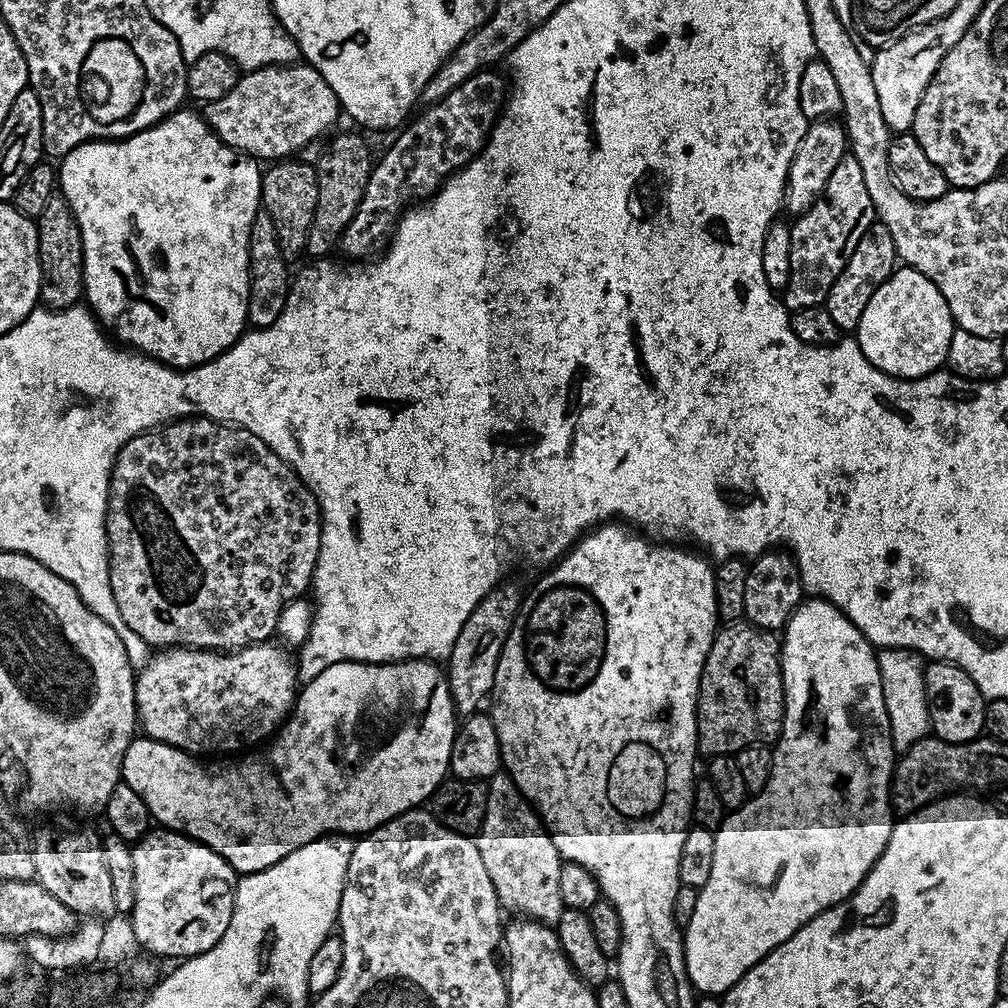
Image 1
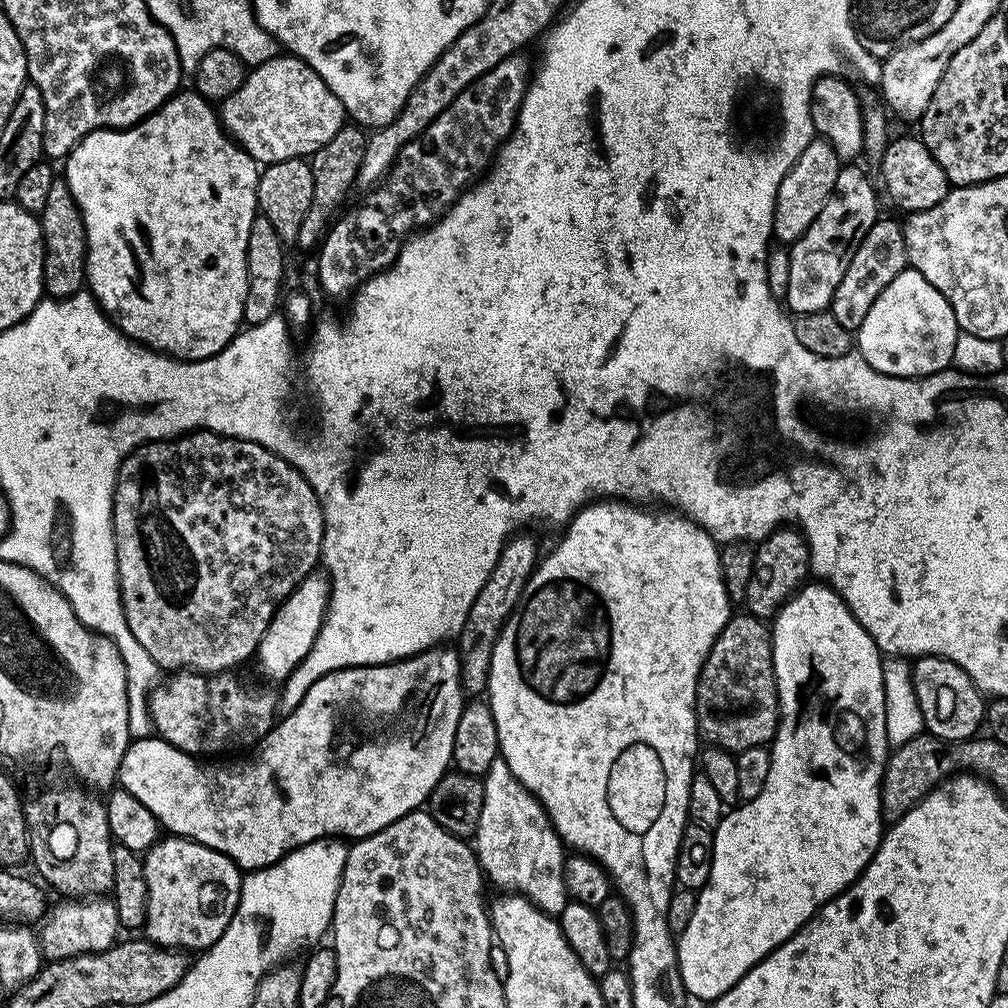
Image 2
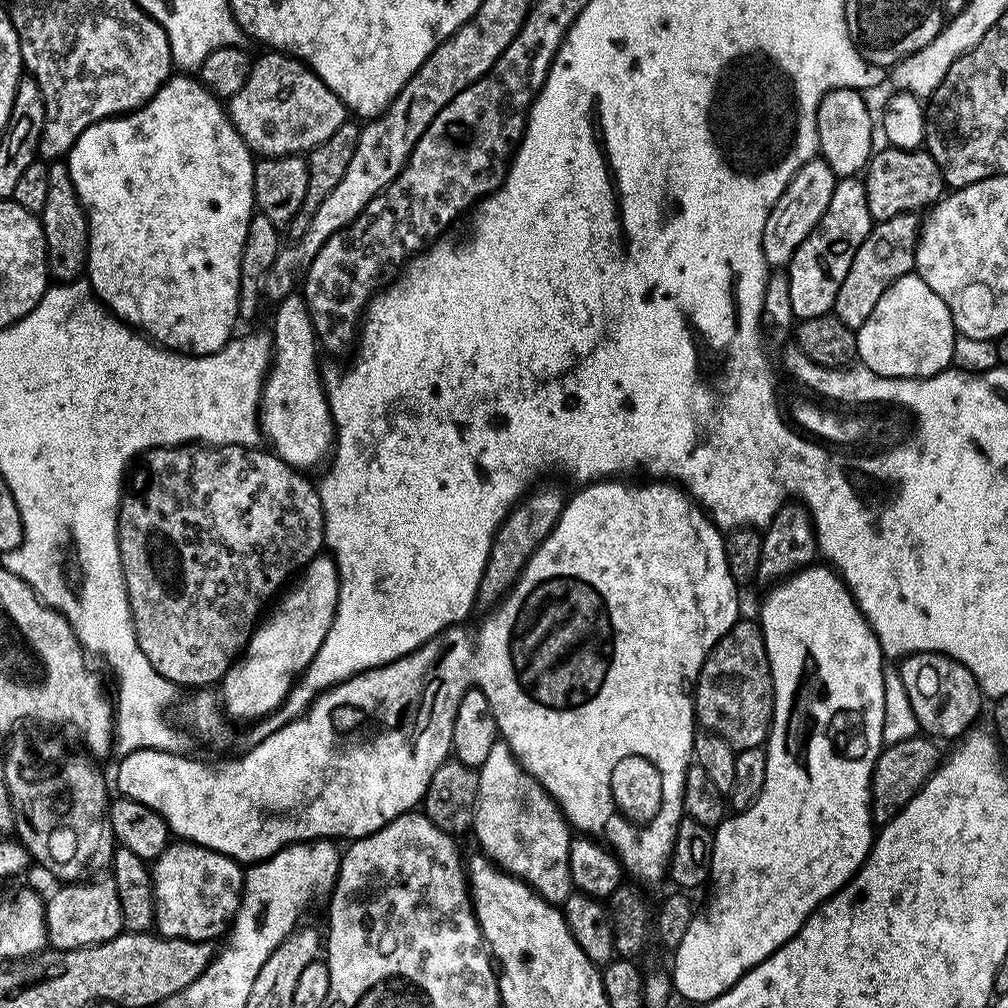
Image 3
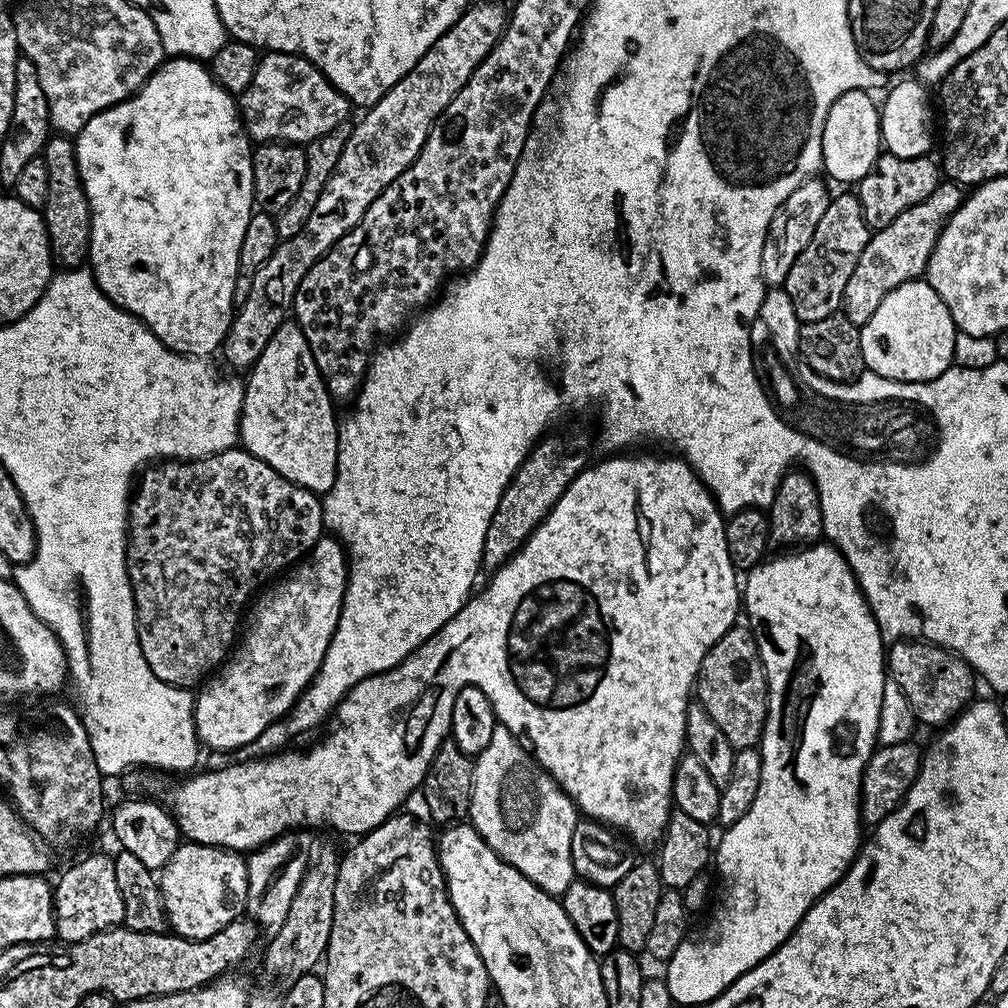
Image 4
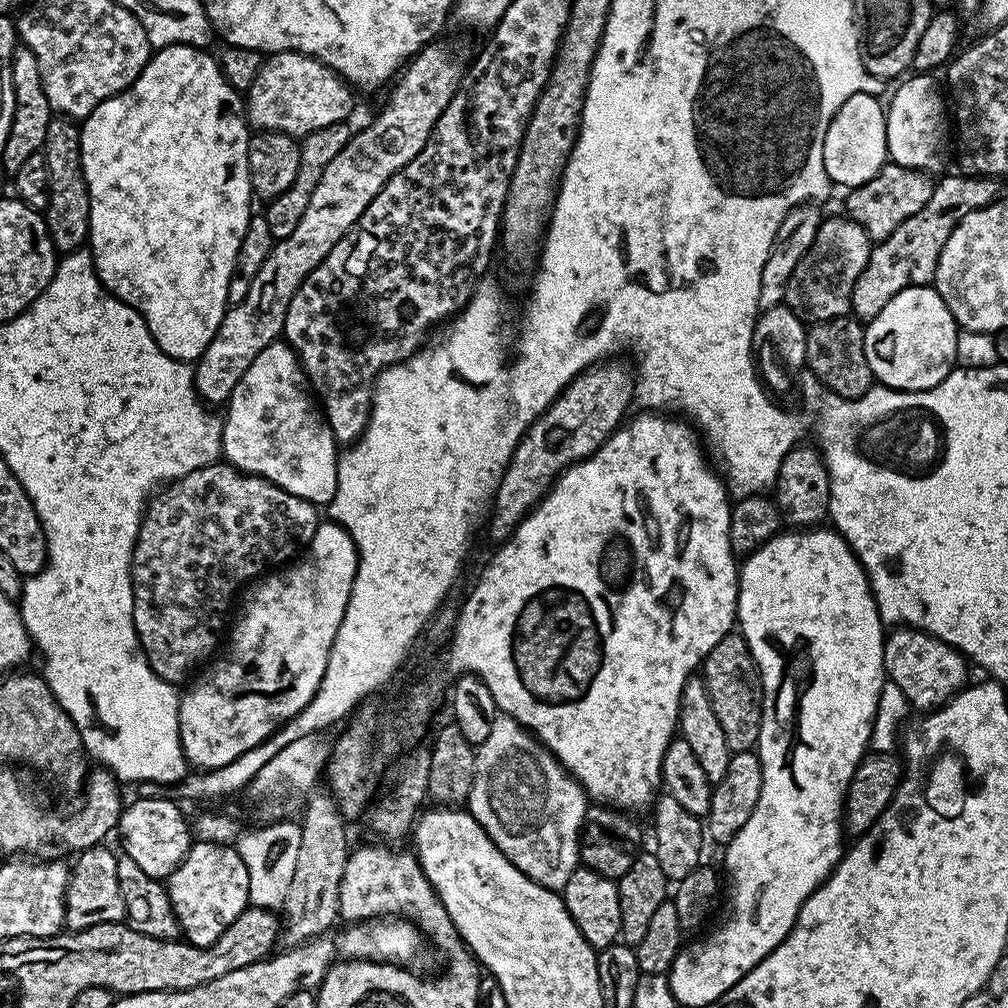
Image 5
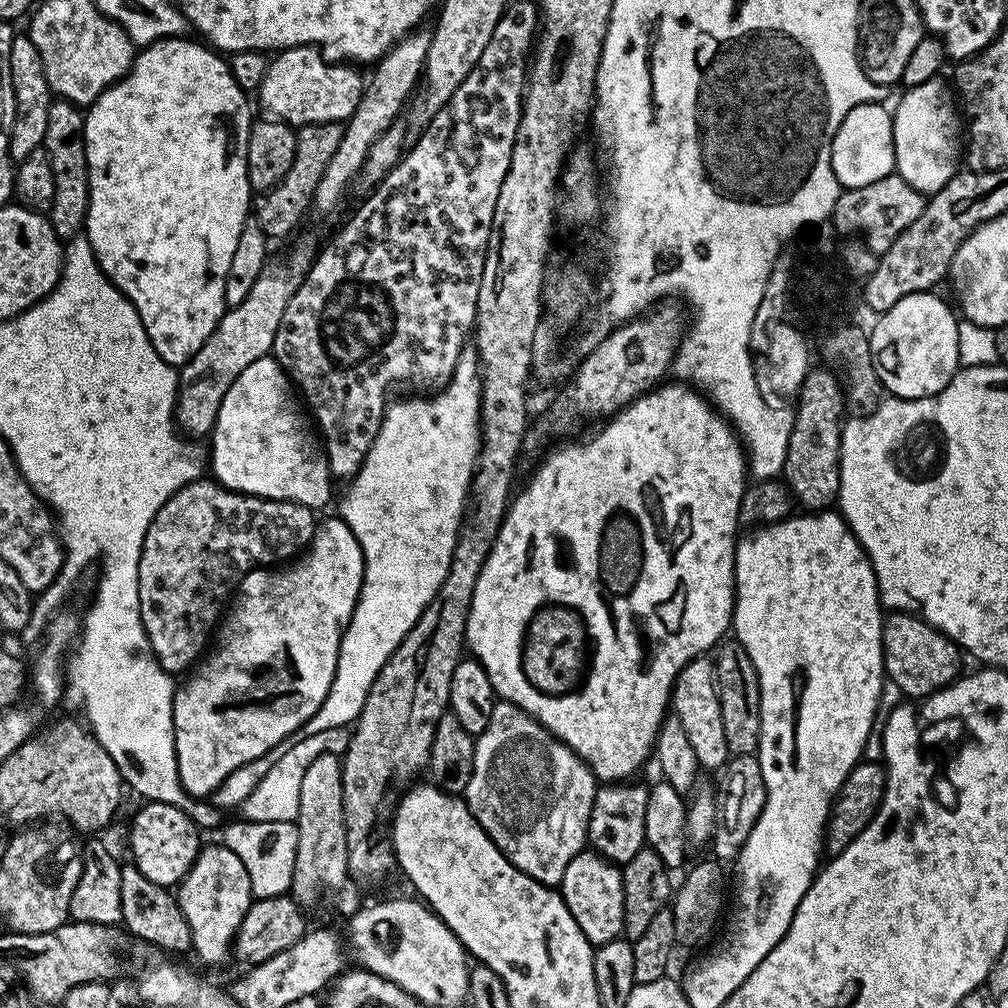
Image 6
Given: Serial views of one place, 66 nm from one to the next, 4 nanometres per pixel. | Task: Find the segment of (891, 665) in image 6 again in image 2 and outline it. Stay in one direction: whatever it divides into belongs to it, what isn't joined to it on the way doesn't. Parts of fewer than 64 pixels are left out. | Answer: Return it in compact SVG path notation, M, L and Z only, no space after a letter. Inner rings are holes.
M921 656L912 664L912 685L918 698L918 710L922 710L927 735L937 736L943 740L971 740L979 733L976 732L979 728L981 731L984 724L986 696L972 681L970 674L962 670L962 666L950 662L945 656Z

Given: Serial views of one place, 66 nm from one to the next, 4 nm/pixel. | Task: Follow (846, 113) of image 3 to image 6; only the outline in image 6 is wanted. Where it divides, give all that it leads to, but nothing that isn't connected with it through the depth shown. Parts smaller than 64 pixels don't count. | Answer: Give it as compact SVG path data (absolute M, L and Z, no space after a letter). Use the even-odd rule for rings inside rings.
M862 103L850 110L842 120L831 142L831 169L840 186L868 186L895 171L892 112L883 103Z

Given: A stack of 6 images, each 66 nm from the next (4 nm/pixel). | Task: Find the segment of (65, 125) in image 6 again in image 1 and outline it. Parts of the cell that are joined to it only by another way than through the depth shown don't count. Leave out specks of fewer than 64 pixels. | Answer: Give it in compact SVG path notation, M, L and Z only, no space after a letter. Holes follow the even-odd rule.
M62 194L52 196L34 223L40 259L39 303L49 310L77 307L84 296L84 247L80 227L68 199Z

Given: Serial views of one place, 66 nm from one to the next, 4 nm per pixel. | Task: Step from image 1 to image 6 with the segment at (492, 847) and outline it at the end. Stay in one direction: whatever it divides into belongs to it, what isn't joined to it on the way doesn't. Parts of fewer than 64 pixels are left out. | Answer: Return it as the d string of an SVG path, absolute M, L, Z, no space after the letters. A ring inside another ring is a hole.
M497 699L494 714L490 714L490 726L475 737L475 742L474 774L462 794L468 811L515 868L539 884L560 885L566 866L586 848L588 819L598 787L595 774L550 729L542 727L509 700Z

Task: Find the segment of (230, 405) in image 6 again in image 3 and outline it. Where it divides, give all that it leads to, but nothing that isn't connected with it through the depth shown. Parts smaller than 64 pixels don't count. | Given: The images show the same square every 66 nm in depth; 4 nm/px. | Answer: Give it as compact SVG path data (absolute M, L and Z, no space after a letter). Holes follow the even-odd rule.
M293 294L290 296L284 297L283 300L279 301L275 305L276 313L272 316L272 328L270 327L270 335L272 337L272 363L269 367L268 374L264 378L264 389L260 395L260 407L258 409L258 423L260 430L263 436L263 439L266 441L269 440L271 451L275 452L280 459L286 461L288 465L297 470L309 470L315 464L320 464L329 459L330 453L334 448L334 429L332 426L332 411L328 405L328 394L325 388L325 385L322 383L322 376L320 380L320 364L316 361L316 348L318 349L318 341L316 338L316 331L312 325L312 319L308 313L308 307L304 301L303 295Z

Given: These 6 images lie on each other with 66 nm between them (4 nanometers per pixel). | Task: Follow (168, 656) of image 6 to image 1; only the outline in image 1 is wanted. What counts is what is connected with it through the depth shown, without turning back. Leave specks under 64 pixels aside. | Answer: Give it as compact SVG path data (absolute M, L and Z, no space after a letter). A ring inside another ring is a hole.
M198 415L183 420L174 420L170 424L154 428L150 432L140 432L134 438L130 438L130 442L126 442L126 446L122 446L122 450L116 456L116 461L112 467L112 476L108 480L108 513L104 519L104 525L108 535L110 590L114 590L114 602L118 602L118 614L122 614L122 622L126 622L126 626L130 626L130 630L134 630L134 634L138 634L138 638L145 640L149 646L183 646L186 648L207 648L222 652L245 648L251 644L262 644L271 641L276 636L278 618L284 607L292 600L301 599L309 591L312 575L316 569L316 559L320 553L320 534L322 531L320 508L316 505L316 499L312 497L312 492L297 478L294 469L282 458L278 458L278 454L274 454L274 450L270 450L270 446L266 446L266 442L262 442L262 438L258 438L258 434L254 434L245 428L222 424L218 420L209 420L207 416Z

